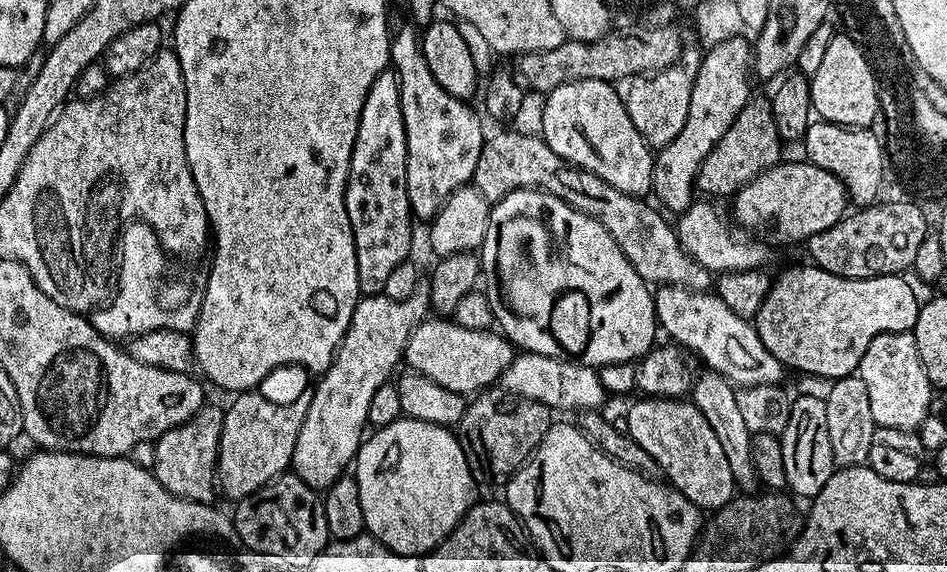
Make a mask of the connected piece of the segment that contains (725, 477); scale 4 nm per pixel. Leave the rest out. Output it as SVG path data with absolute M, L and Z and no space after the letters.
M684 398L639 399L628 408L626 431L654 458L657 469L668 475L667 483L701 510L715 510L731 502L737 486L730 474L730 462L726 462L722 442L718 442L714 430L710 430L710 422L702 418L702 410Z

